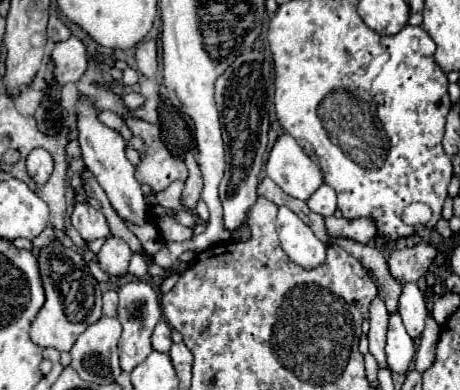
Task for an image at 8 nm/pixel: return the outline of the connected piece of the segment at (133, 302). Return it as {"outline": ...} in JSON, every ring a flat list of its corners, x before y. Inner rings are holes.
{"outline":[[132,280,132,282,124,284,118,294,120,294,118,320,120,320,122,328,124,328,122,336,120,336,120,342,118,342,118,348,120,348,120,366,122,366,124,372,132,372,152,352,150,336,152,336,154,326,162,318,162,310,160,310,156,288,150,286,146,280]]}

